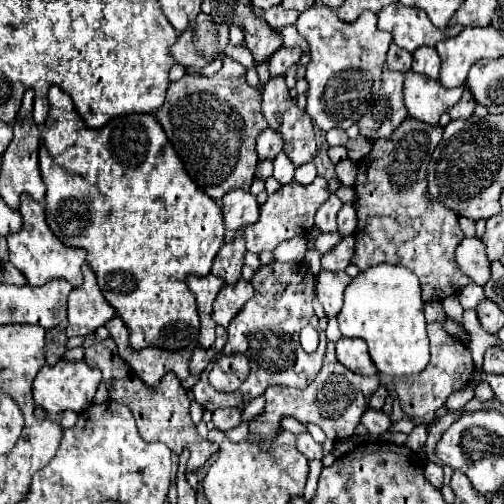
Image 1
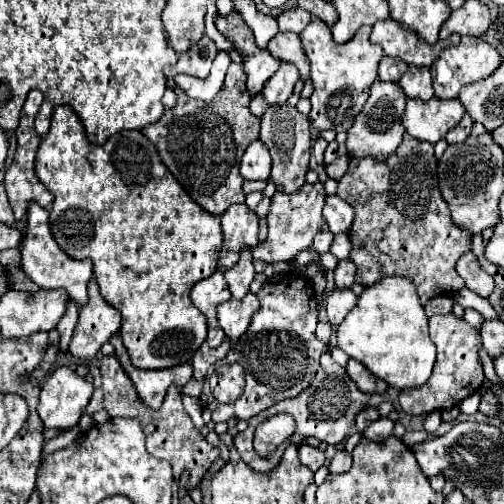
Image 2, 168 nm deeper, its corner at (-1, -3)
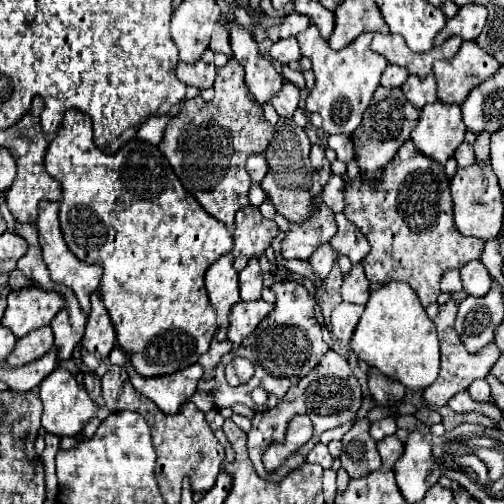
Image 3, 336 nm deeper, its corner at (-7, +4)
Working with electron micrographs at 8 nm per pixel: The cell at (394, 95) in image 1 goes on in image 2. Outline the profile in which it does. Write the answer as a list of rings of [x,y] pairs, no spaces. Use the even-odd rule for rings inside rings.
[[[380,79],[374,81],[364,109],[356,115],[354,125],[348,131],[346,149],[348,149],[350,157],[374,155],[376,159],[384,159],[386,155],[392,155],[398,149],[398,145],[402,143],[402,135],[404,135],[404,127],[402,127],[404,105],[406,105],[406,95],[398,83],[380,81]]]

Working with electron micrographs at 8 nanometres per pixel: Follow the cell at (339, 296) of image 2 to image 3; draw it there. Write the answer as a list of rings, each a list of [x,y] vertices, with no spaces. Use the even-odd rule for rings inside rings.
[[[348,302],[338,304],[332,312],[332,334],[338,340],[350,344],[354,328],[356,328],[362,312],[364,312],[364,306],[356,306],[356,304],[348,304]]]

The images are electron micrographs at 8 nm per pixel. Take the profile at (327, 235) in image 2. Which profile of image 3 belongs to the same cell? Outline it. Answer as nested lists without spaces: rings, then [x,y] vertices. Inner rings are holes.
[[[324,244],[324,246],[320,246],[312,256],[310,256],[310,266],[312,266],[312,270],[314,270],[314,274],[316,274],[316,278],[318,280],[326,280],[326,276],[330,274],[330,270],[332,270],[332,264],[334,264],[334,260],[336,260],[336,252],[334,252],[334,248],[330,246],[330,244]]]

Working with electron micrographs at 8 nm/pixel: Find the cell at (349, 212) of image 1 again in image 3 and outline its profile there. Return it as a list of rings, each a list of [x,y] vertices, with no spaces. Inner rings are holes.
[[[332,174],[324,186],[322,202],[336,214],[344,210],[344,178]]]

